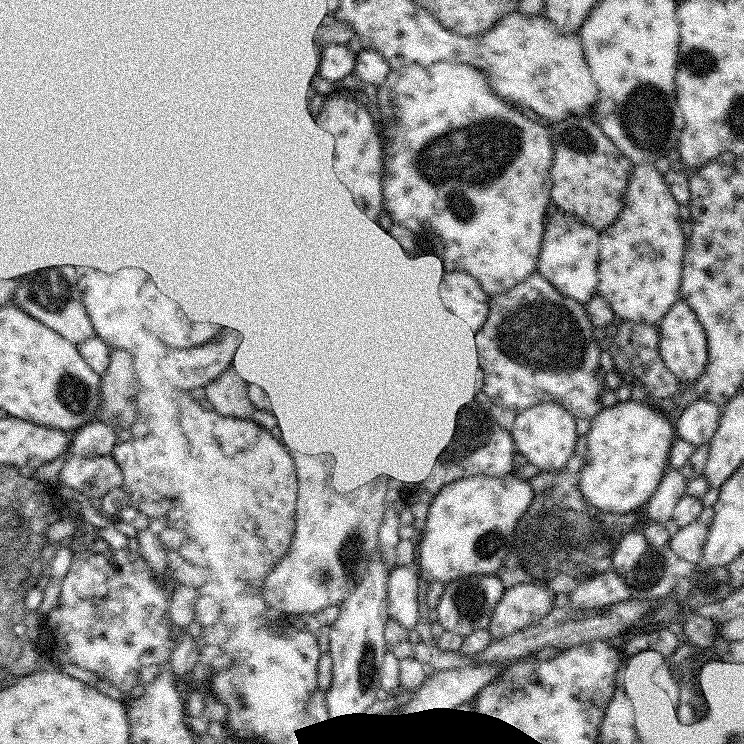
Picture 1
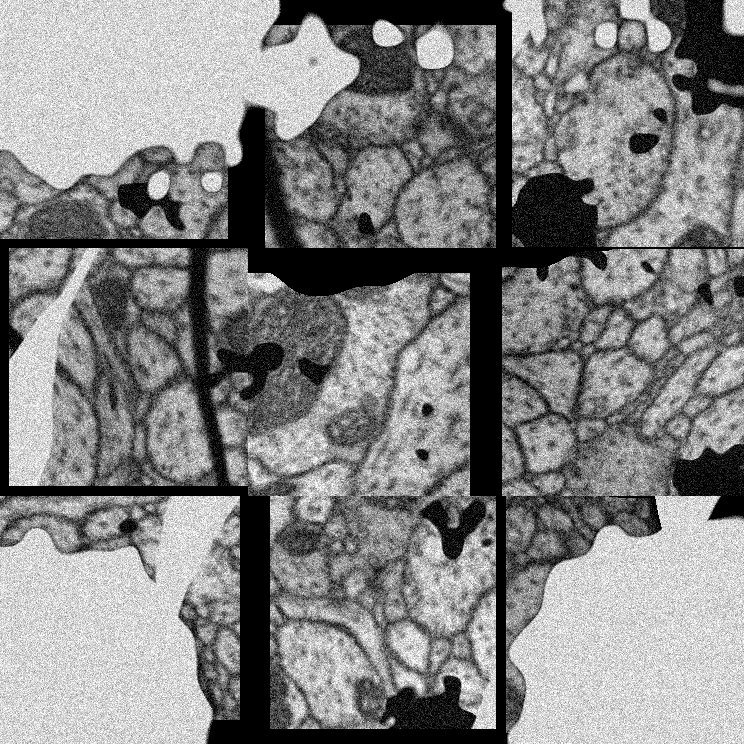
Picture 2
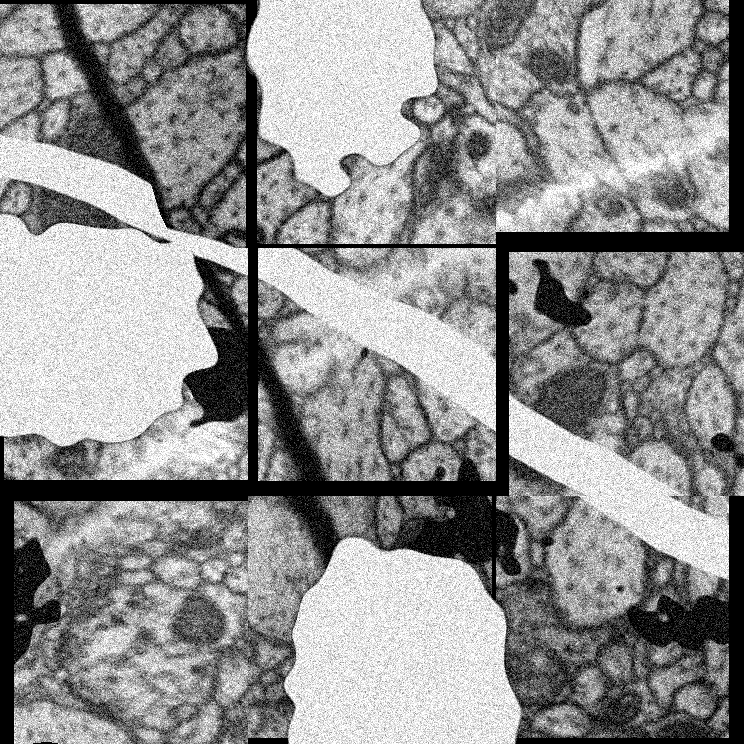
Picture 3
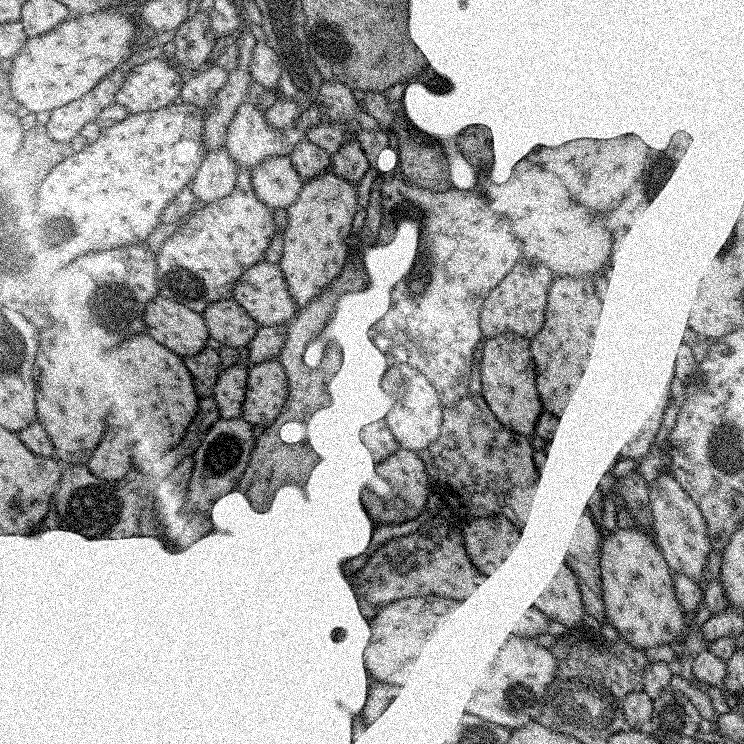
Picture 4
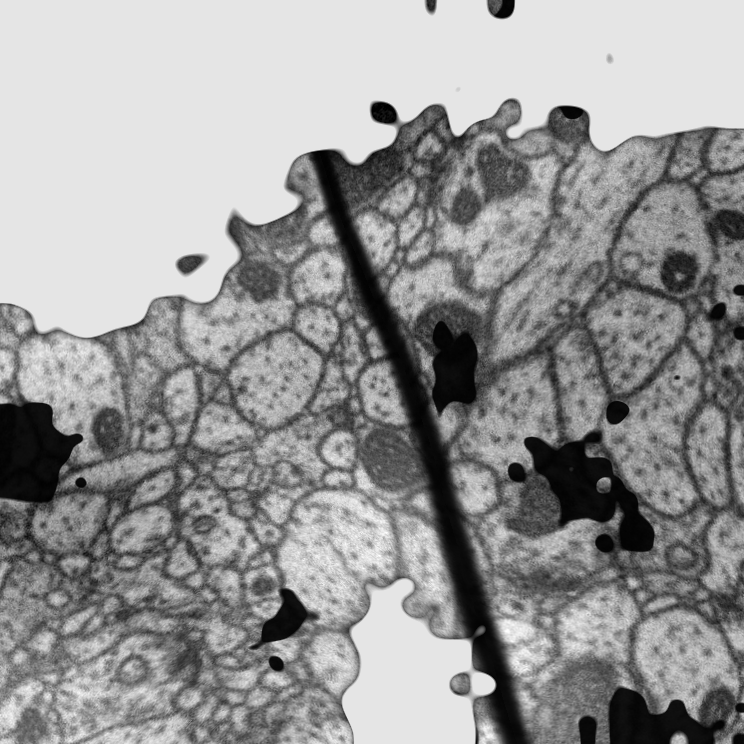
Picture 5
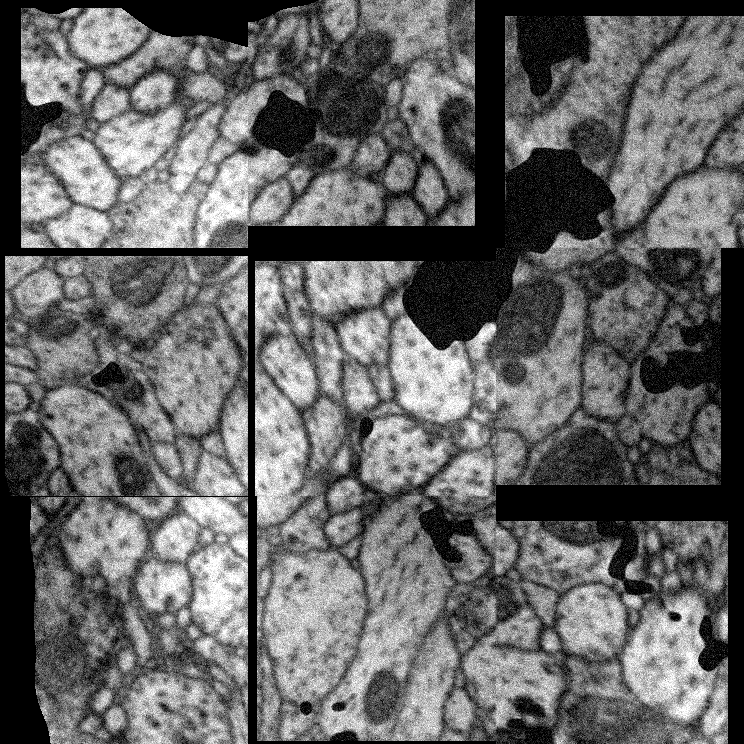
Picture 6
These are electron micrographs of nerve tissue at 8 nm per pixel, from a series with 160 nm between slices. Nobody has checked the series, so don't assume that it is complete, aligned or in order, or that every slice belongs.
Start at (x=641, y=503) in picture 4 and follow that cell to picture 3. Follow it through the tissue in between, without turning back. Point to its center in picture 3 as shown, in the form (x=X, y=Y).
(x=668, y=392)

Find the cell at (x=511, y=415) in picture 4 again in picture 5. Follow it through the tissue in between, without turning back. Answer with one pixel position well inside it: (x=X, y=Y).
(x=583, y=398)

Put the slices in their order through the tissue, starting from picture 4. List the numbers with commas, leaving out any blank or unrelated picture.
4, 3, 1, 6, 2, 5

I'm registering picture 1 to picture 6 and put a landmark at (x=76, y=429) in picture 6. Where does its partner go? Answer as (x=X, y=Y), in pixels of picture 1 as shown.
(x=1, y=347)

